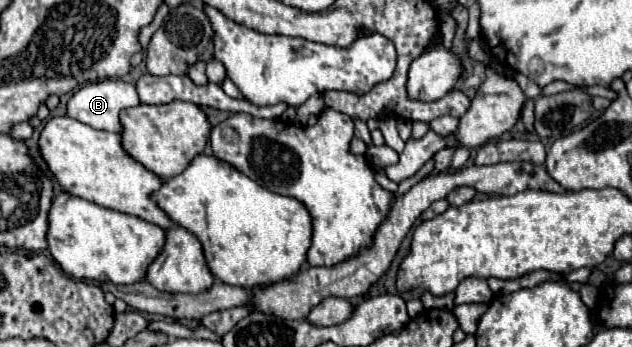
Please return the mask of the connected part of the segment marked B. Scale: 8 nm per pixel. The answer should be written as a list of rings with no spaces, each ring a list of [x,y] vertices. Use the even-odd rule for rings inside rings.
[[[103,80],[87,84],[75,92],[67,104],[67,116],[97,130],[121,132],[121,110],[139,104],[141,102],[133,84],[125,80]]]

